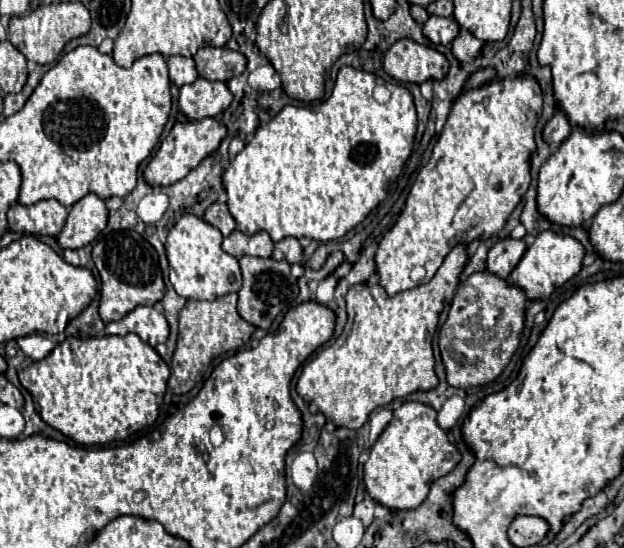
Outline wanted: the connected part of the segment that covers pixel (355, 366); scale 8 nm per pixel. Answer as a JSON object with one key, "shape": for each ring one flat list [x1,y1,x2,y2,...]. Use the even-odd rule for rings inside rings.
{"shape":[[457,244,449,256,445,258,443,266,437,270,437,274,427,282,425,286,415,286,411,290,399,292,395,296,387,296,381,284,355,284,347,292,347,314,349,320,343,328,343,334,325,350,321,350,315,358,311,358,297,380,297,392,305,400,317,404,319,412,325,414,327,420,335,422,337,426,345,428,361,428,369,414,389,404,393,398,407,396,417,390,433,390,437,386,437,374,435,374,435,358,433,358,433,334,437,330,439,314,447,300,453,298,459,276,467,264,467,246]]}

